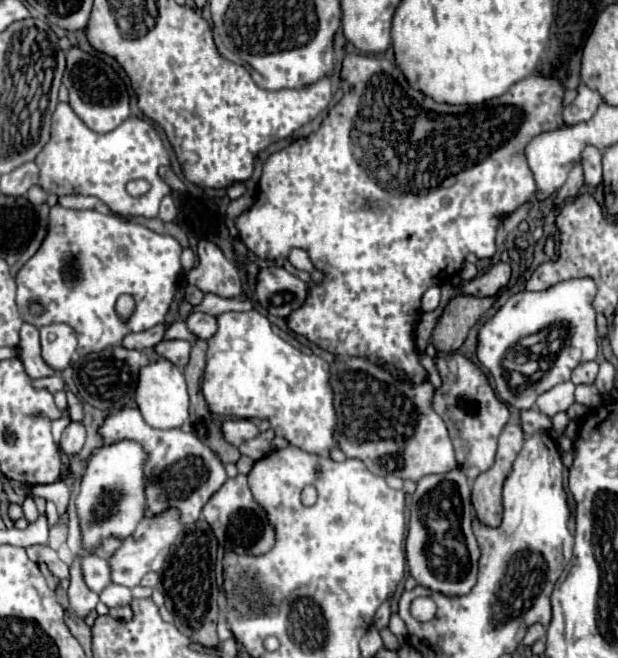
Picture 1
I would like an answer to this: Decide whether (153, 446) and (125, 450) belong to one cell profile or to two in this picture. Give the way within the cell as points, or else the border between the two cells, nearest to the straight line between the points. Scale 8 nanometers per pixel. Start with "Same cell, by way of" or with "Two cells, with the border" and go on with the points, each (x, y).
Two cells, with the border (102, 446), (129, 440), (136, 441), (143, 448), (144, 454), (146, 454), (146, 459), (142, 466), (146, 477), (144, 484), (146, 516)

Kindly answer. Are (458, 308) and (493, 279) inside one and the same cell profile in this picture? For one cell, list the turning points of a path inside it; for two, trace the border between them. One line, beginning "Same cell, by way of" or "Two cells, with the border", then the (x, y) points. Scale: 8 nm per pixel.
Two cells, with the border (461, 293), (474, 295), (475, 297), (480, 298), (497, 297)

